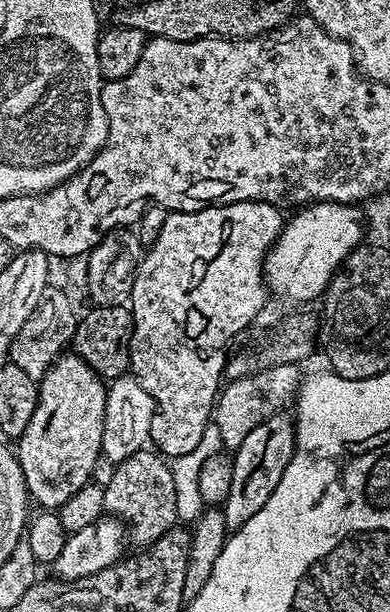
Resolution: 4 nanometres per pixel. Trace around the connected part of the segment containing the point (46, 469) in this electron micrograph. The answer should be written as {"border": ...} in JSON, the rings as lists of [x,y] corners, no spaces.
{"border":[[[63,353],[54,361],[41,382],[38,383],[38,399],[30,414],[24,433],[16,441],[18,464],[26,478],[26,489],[31,500],[34,499],[42,509],[57,509],[76,493],[85,483],[91,482],[93,466],[103,456],[104,405],[106,404],[107,384],[79,355]]]}

